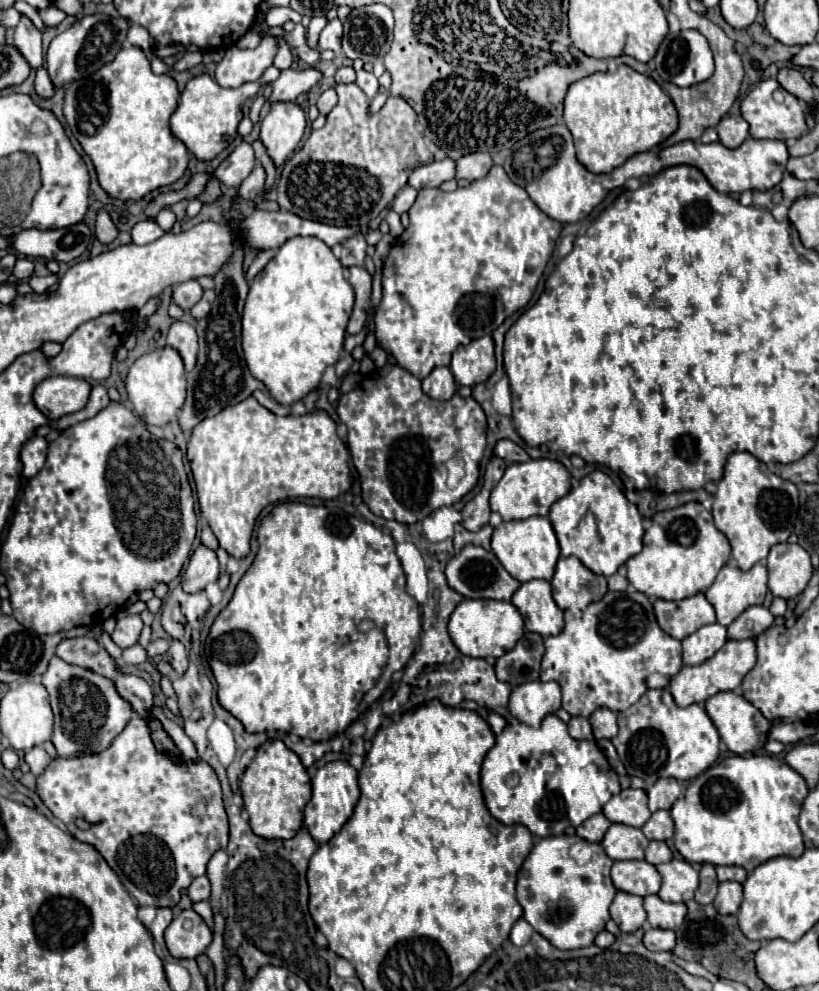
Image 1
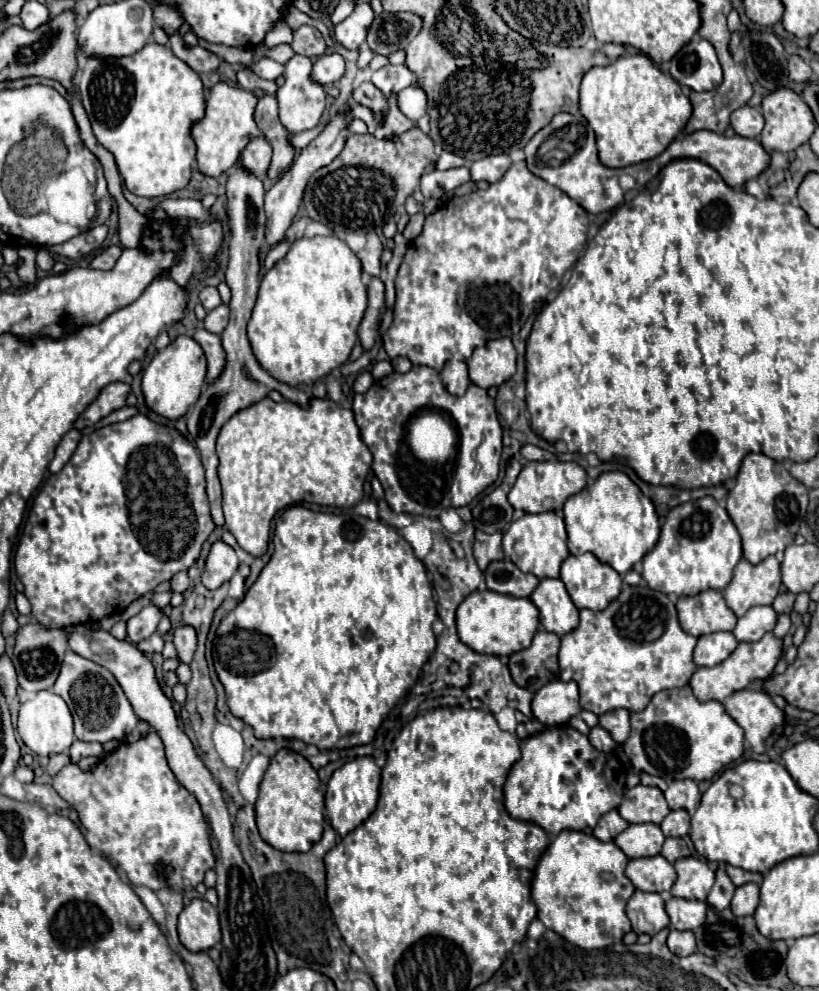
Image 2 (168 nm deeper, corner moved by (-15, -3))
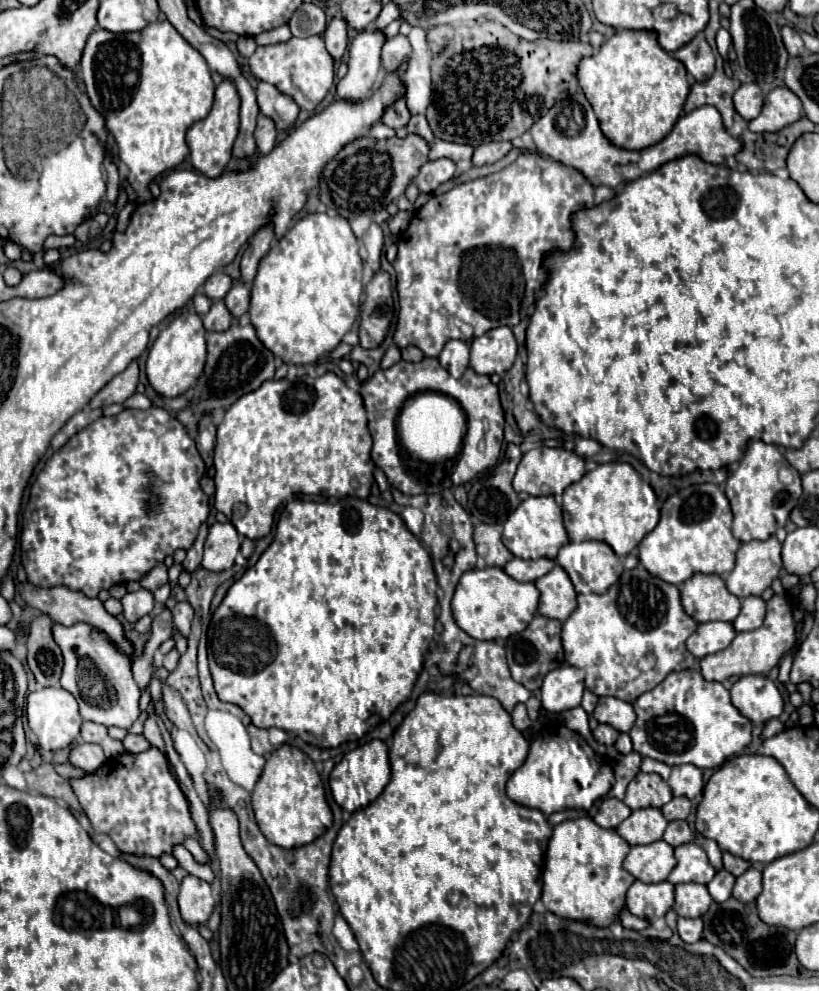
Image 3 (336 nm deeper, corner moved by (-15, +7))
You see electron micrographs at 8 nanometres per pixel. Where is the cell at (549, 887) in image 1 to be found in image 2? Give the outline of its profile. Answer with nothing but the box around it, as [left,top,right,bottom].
[532,831,636,949]

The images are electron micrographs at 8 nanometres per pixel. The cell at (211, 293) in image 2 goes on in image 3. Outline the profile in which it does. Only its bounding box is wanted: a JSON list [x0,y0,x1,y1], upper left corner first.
[204,273,232,301]

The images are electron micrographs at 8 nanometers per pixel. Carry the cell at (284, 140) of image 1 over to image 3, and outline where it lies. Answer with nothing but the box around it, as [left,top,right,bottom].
[248,35,334,111]

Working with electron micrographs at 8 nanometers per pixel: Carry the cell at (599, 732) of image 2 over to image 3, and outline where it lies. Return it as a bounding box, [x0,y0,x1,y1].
[592,725,618,745]

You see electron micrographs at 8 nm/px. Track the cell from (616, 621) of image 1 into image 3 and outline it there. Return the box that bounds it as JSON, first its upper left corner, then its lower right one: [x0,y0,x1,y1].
[562,565,698,703]

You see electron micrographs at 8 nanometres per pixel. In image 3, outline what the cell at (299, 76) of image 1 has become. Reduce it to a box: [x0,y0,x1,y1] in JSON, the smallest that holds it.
[324,17,348,61]

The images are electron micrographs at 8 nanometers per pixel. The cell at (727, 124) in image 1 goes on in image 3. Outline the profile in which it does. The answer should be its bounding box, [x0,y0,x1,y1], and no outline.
[734,83,764,121]

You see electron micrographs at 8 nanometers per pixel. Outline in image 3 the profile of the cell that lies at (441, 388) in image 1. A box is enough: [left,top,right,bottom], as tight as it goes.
[438,341,470,377]

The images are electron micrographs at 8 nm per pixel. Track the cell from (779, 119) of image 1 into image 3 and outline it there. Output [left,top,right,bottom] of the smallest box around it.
[748,87,802,133]

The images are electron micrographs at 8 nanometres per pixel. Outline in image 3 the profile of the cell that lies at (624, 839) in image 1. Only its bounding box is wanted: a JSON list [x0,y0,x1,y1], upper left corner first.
[616,807,668,845]

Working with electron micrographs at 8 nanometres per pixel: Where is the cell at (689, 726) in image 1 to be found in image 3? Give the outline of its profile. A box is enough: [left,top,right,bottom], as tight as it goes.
[630,669,752,769]

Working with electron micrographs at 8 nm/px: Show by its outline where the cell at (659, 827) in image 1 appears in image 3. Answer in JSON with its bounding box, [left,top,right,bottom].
[662,797,692,821]

